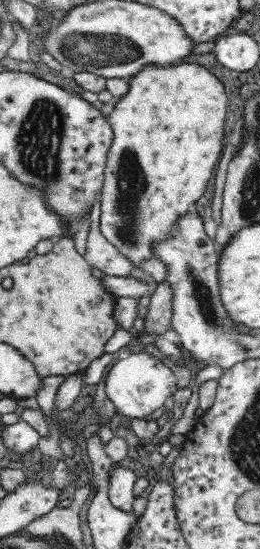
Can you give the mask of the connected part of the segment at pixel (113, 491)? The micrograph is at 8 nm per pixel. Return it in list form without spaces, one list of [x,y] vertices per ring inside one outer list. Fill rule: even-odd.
[[[120,466],[111,468],[108,498],[113,507],[132,511],[132,503],[137,500],[132,493],[136,480],[136,475],[129,469],[123,469]]]

